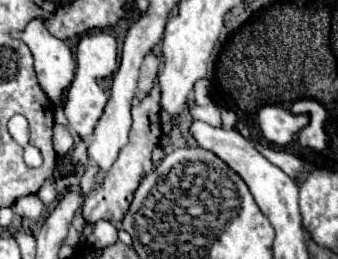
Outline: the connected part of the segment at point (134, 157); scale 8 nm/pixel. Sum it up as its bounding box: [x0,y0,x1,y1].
[81,92,163,224]

